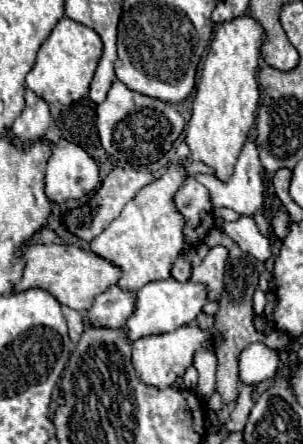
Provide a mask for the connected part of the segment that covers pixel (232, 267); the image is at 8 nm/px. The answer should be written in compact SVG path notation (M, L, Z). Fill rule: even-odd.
M211 232L217 236L217 244L227 244L227 248L231 248L231 256L227 260L227 270L225 270L225 290L223 296L219 300L219 310L215 314L215 332L223 332L223 344L215 350L217 356L217 392L221 394L225 404L231 404L237 400L239 396L239 354L251 344L259 340L259 332L255 330L253 318L253 292L257 290L257 276L259 276L259 268L257 268L257 260L243 252L229 236L219 234L219 232Z

